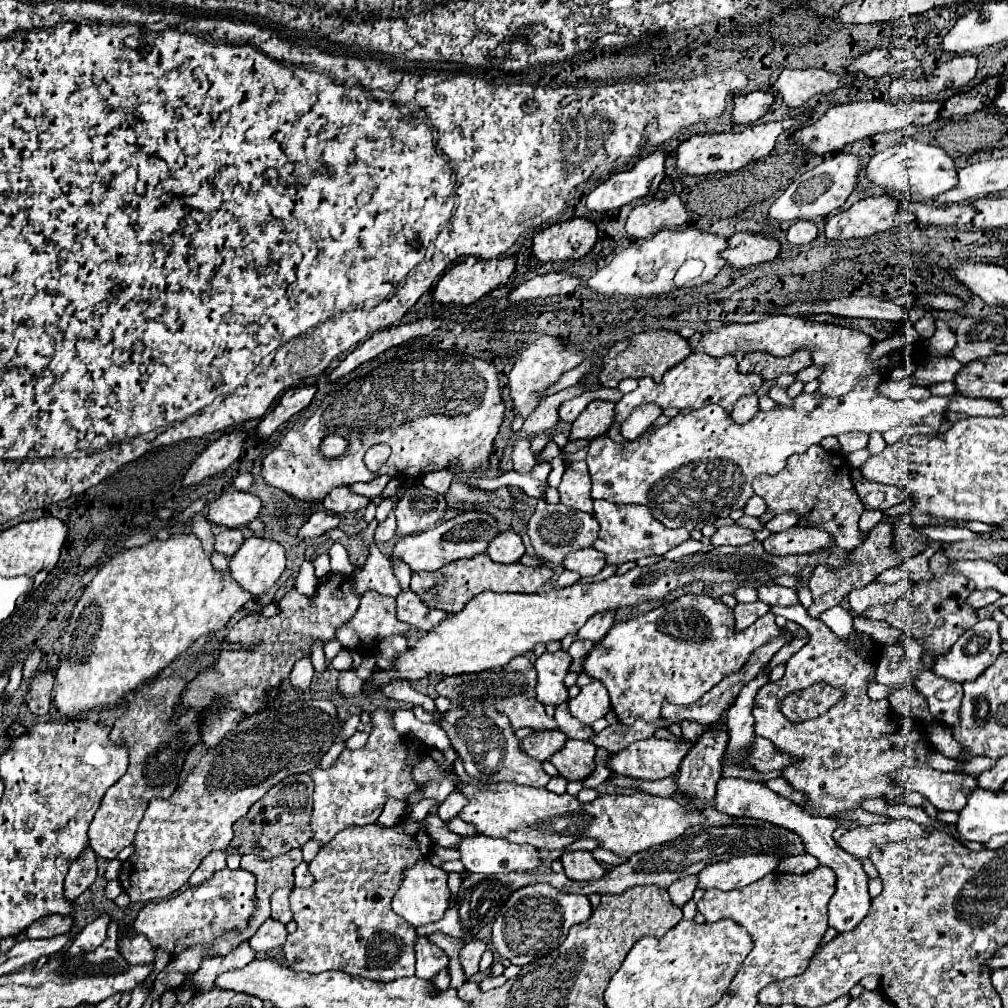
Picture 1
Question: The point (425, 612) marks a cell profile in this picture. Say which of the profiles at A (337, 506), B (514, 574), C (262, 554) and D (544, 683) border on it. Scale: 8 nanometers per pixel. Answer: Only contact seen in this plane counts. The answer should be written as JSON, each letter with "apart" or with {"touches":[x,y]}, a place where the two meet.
{"A":"apart","B":{"touches":[427,604]},"C":"apart","D":"apart"}

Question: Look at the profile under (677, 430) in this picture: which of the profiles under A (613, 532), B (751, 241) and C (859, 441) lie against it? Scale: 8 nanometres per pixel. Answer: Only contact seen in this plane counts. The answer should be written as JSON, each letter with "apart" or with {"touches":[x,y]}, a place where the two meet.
{"A":{"touches":[647,508]},"B":"apart","C":{"touches":[853,431]}}

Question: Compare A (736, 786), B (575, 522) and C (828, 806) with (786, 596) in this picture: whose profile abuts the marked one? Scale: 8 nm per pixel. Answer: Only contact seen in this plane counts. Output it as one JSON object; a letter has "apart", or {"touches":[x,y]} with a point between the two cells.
{"A":"apart","B":"apart","C":{"touches":[784,605]}}

